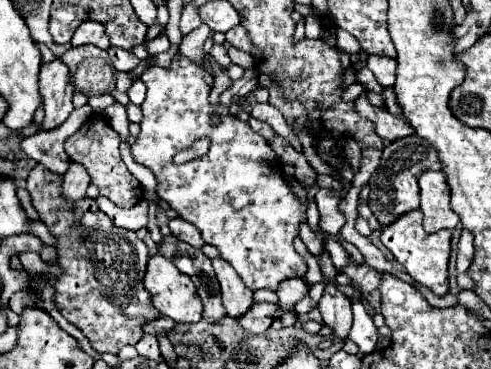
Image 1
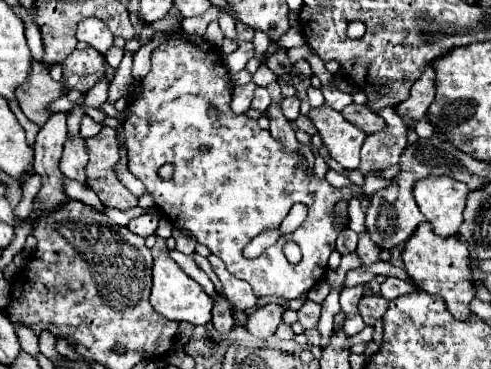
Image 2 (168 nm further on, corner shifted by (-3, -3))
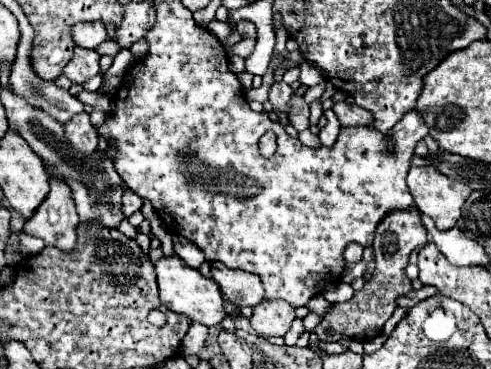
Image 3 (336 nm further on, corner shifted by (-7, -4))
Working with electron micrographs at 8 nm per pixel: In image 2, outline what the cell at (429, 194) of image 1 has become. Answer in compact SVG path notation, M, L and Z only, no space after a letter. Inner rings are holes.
M426 176L412 188L414 200L438 236L454 236L462 224L468 186L448 176Z

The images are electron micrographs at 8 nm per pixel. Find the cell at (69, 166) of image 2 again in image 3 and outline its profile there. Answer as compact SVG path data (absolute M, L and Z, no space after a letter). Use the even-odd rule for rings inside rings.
M88 113L72 117L70 125L66 125L66 139L80 155L92 155L98 149L98 131L90 123Z

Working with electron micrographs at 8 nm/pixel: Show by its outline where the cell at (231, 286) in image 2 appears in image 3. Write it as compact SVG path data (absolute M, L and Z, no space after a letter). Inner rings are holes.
M214 261L212 279L220 285L226 299L238 307L256 307L264 297L262 281L260 277L256 277L256 273L248 273L242 269L230 269L224 263Z

